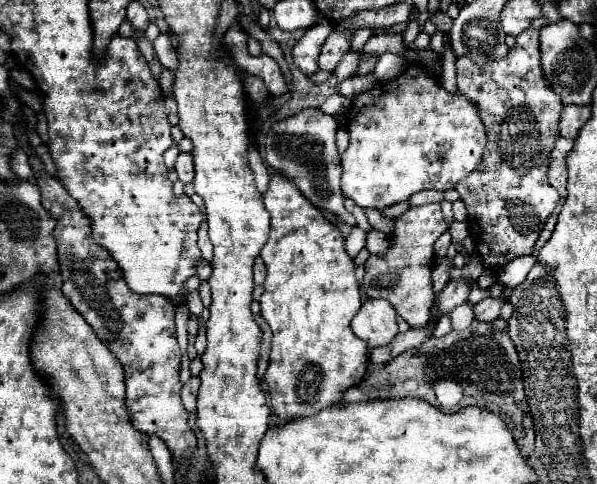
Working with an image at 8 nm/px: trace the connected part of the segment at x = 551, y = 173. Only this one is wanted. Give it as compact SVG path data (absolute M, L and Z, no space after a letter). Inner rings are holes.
M560 137L552 149L548 163L548 181L560 193L560 197L566 197L566 153L570 149L572 149L572 139Z

